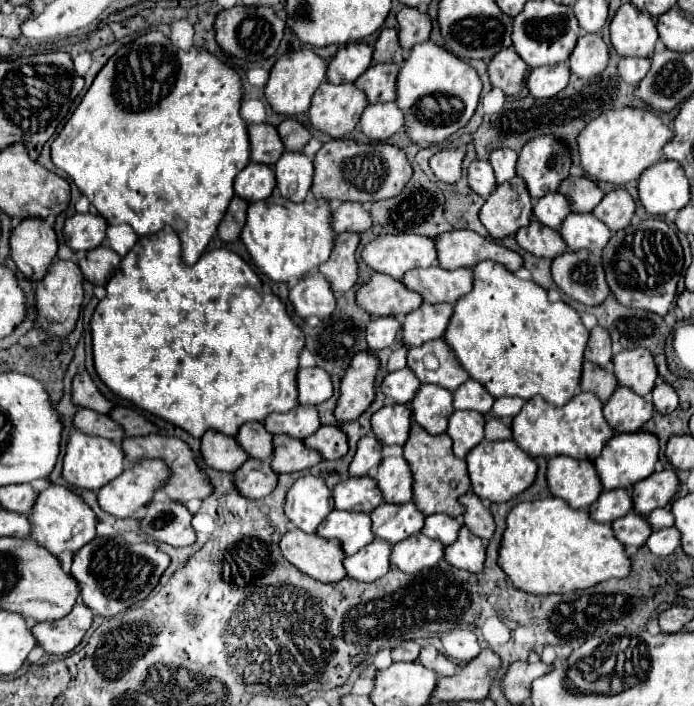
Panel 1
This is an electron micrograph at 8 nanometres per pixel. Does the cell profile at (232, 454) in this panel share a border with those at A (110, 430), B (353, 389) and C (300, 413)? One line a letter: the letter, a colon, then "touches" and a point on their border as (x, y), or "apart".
A: apart
B: apart
C: apart

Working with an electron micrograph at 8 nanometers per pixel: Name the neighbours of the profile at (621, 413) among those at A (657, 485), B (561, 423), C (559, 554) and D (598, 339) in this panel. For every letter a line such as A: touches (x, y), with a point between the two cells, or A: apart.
A: apart
B: touches (607, 420)
C: apart
D: apart

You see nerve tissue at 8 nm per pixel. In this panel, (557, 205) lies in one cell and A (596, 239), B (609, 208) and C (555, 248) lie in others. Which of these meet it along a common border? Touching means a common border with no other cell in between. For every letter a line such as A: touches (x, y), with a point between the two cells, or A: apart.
A: touches (564, 220)
B: apart
C: touches (545, 224)

